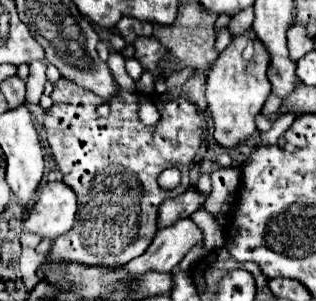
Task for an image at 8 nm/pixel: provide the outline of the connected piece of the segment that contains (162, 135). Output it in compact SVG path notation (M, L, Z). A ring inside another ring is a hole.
M60 78L54 84L52 92L52 108L44 114L44 128L48 134L48 144L52 150L52 156L64 174L64 182L76 192L78 198L78 212L76 222L70 232L56 238L50 256L74 260L80 264L100 266L100 264L126 264L140 256L148 246L150 240L154 240L154 234L158 232L158 206L166 198L180 196L188 186L188 170L190 162L194 160L198 148L200 148L200 136L202 136L202 120L194 104L190 104L186 98L174 98L168 102L158 104L160 122L156 126L144 126L138 118L138 94L132 94L128 90L120 90L122 94L112 100L110 114L100 116L96 108L102 104L102 98L94 96L94 92L86 92L84 88L78 88L74 82ZM166 168L178 168L182 172L182 180L176 188L164 190L158 186L158 176Z

